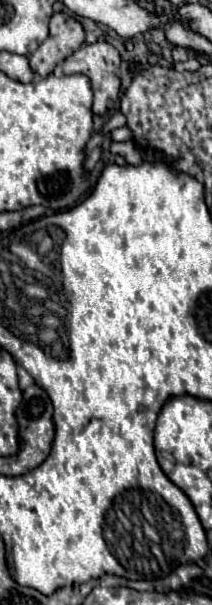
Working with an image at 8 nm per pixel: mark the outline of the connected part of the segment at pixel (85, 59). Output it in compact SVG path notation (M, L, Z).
M108 42L84 44L64 60L64 74L84 74L92 80L94 112L108 116L120 96L120 54Z

